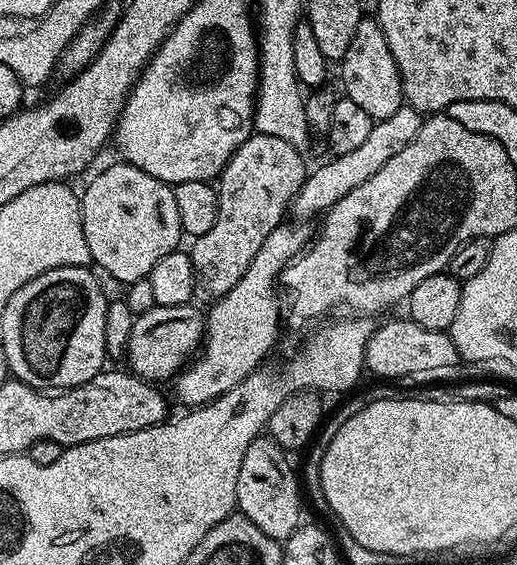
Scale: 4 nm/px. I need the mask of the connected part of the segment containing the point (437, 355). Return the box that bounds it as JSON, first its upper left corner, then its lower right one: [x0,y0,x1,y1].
[365,320,461,378]

